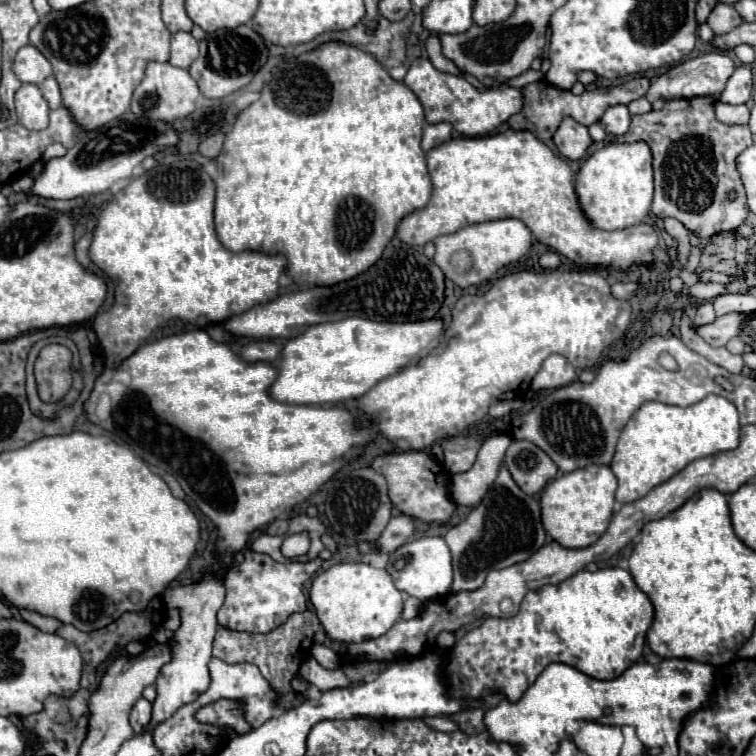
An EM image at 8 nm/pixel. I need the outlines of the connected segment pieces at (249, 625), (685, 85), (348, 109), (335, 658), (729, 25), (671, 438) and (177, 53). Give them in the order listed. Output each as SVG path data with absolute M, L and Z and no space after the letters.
M245 549L245 561L237 567L231 567L225 575L227 599L219 609L219 625L235 631L249 631L249 633L269 633L283 625L291 613L305 611L307 599L303 595L303 583L321 567L321 559L313 559L307 563L289 561L277 563L269 555L255 553Z
M719 51L705 53L655 77L645 97L653 103L655 99L671 101L671 99L685 99L685 97L699 97L699 95L719 95L725 89L725 81L729 79L731 73L733 73L733 61L725 53Z
M325 43L313 49L311 53L303 53L297 59L289 57L283 65L279 65L277 73L265 83L263 95L259 101L243 109L233 125L233 129L225 135L223 149L217 157L219 175L215 179L217 195L215 195L215 231L219 241L225 249L233 253L241 251L259 251L263 255L283 255L287 259L285 273L295 283L309 283L309 285L337 285L349 281L365 273L373 263L379 261L383 249L393 239L397 225L409 213L423 209L431 197L431 179L425 165L425 153L421 149L421 133L423 133L423 107L415 93L401 81L389 77L387 69L369 53L361 53L361 49L353 49L351 45L341 43Z
M313 645L311 647L311 655L317 659L319 665L323 665L325 669L337 669L341 663L339 663L339 655L331 649L327 649L325 645Z
M717 3L713 13L709 15L707 19L709 27L713 29L715 35L721 35L721 33L729 33L731 29L735 29L737 25L741 25L741 15L727 3Z
M707 395L689 407L665 405L659 401L643 403L623 427L617 443L617 453L611 461L611 469L619 479L615 495L617 501L637 501L645 497L653 487L671 479L691 461L719 451L735 449L739 445L739 435L741 425L737 407L721 395Z
M177 31L171 35L171 59L169 63L175 67L187 69L199 53L199 41L185 31Z

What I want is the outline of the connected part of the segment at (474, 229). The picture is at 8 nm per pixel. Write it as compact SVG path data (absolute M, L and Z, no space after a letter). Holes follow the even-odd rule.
M499 219L499 221L487 221L487 223L479 223L479 225L467 225L467 227L459 229L457 233L435 239L437 253L435 253L433 261L441 267L445 277L451 279L455 285L459 285L459 287L477 285L477 283L489 281L497 269L501 269L513 261L519 261L529 251L531 241L533 241L531 231L519 219ZM459 253L465 253L469 257L469 267L463 273L457 273L455 267L451 265L451 259Z

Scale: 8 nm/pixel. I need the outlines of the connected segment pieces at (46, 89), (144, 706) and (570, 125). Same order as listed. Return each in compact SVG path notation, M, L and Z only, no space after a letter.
M47 77L47 79L39 85L39 89L41 89L41 93L43 93L43 97L47 99L47 103L49 103L51 109L61 107L61 93L59 93L59 85L57 85L55 77Z
M139 699L131 711L131 727L135 733L143 733L143 729L151 723L151 703L147 699Z
M565 117L553 135L553 143L557 145L557 149L563 157L577 161L585 155L587 147L591 145L591 137L589 137L589 131L585 125L577 123L571 117Z

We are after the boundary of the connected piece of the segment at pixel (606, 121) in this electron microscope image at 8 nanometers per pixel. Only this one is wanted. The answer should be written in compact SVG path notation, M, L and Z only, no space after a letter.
M625 105L609 107L601 117L601 123L603 123L605 131L615 135L615 137L623 135L629 129L629 121L631 121L631 113L629 113L629 109Z

